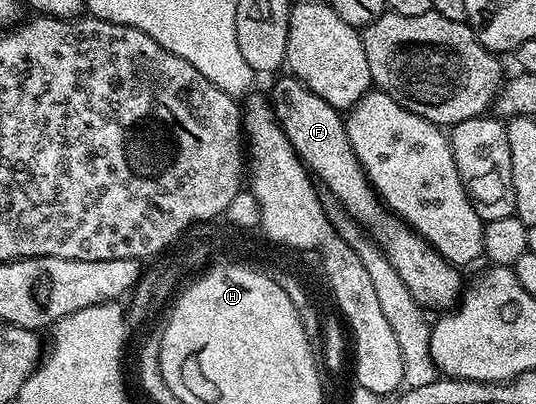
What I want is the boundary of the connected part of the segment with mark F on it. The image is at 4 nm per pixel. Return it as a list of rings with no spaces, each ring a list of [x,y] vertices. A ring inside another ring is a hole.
[[[283,73],[279,77],[280,79],[271,87],[271,95],[269,94],[271,112],[281,125],[285,137],[299,154],[299,158],[324,186],[333,191],[347,214],[387,255],[389,263],[403,279],[419,306],[424,309],[452,308],[461,294],[460,268],[441,257],[439,251],[431,248],[422,235],[416,234],[415,228],[408,226],[396,212],[389,209],[380,196],[376,195],[371,180],[359,164],[357,153],[353,153],[347,124],[337,108],[329,105],[329,101],[321,101],[317,93],[313,93],[294,75]]]

